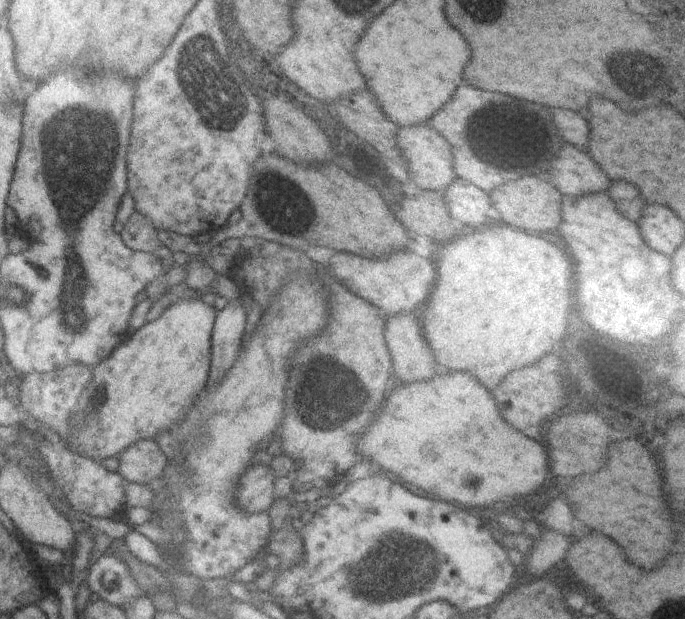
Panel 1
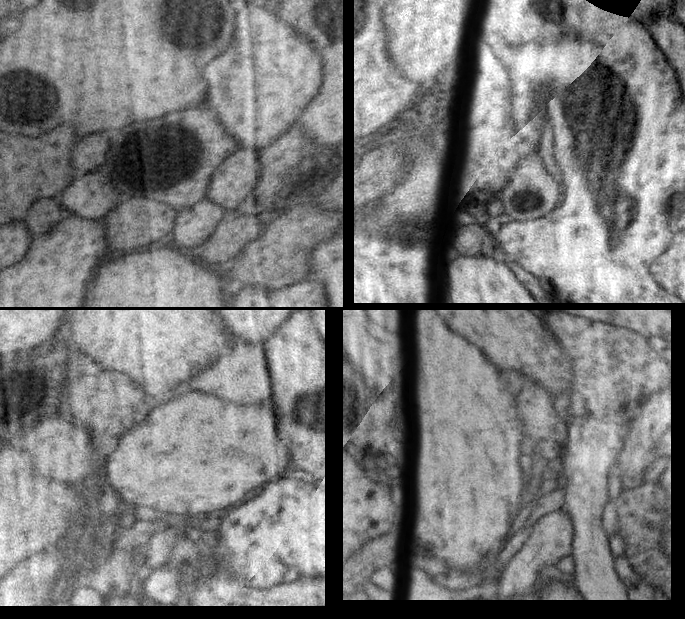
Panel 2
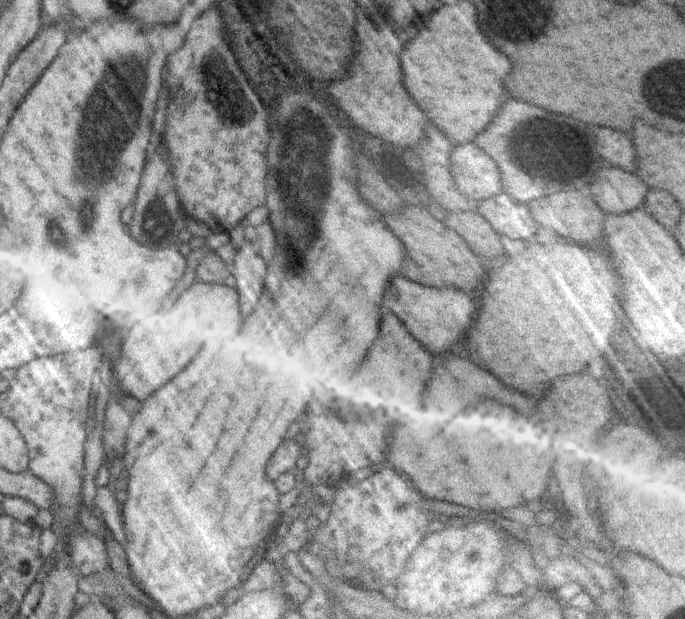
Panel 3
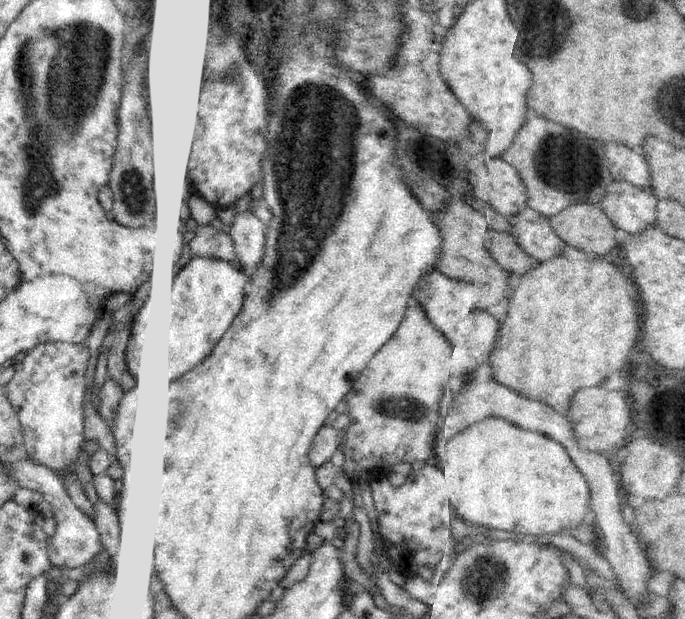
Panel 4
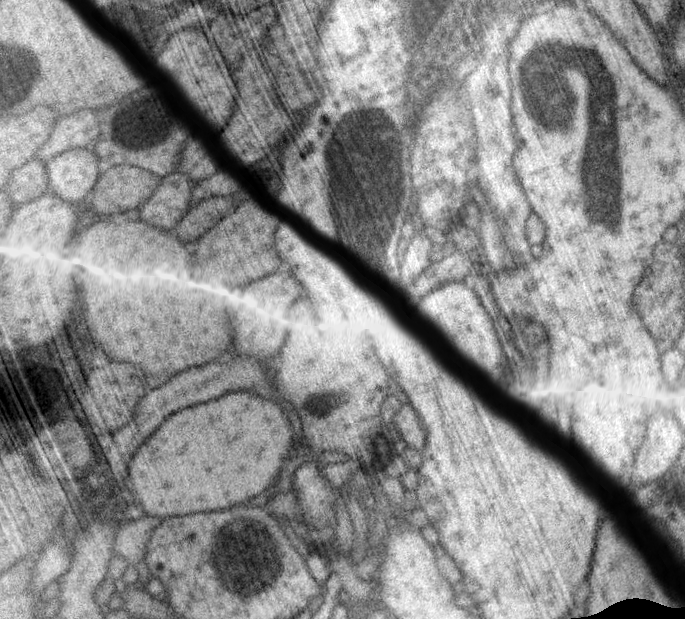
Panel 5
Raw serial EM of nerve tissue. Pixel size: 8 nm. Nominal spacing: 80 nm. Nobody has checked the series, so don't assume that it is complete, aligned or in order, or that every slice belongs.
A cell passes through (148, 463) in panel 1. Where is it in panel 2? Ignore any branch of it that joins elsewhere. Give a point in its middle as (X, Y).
(543, 425)

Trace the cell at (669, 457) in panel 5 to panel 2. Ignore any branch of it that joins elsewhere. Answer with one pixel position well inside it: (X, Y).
(655, 417)

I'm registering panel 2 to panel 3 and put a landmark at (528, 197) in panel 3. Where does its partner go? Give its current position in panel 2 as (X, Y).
(168, 207)

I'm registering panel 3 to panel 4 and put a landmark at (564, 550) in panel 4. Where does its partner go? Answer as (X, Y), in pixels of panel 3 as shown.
(529, 529)

